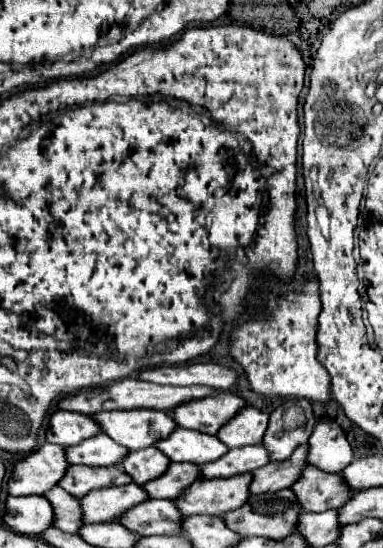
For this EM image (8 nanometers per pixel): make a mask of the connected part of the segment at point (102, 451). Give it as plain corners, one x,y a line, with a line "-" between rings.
106,434
92,436
82,444
70,446
66,450
68,450
68,462
76,460
76,464
86,464
86,466
116,466
128,456
128,448
120,446

